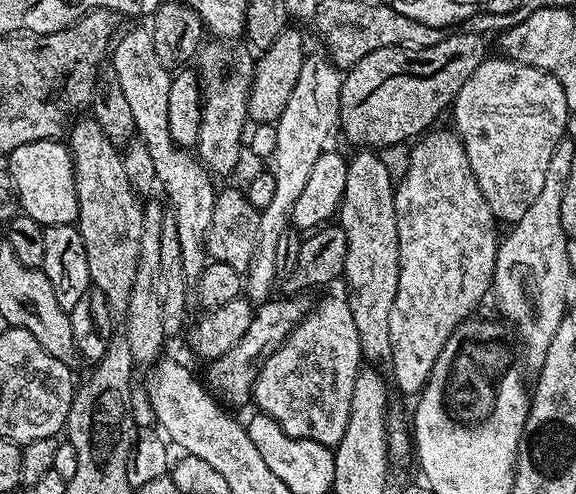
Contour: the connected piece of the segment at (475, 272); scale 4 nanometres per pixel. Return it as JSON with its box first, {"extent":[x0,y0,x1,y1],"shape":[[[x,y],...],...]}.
{"extent":[391,131,499,397],"shape":[[[437,131],[424,133],[412,145],[405,177],[402,180],[400,177],[393,194],[399,226],[399,286],[391,306],[392,383],[395,388],[397,383],[399,391],[413,397],[424,390],[443,346],[449,343],[454,330],[476,313],[473,311],[485,295],[490,295],[499,243],[499,221],[491,206],[487,206],[483,190],[479,190],[463,142],[456,131]]]}

